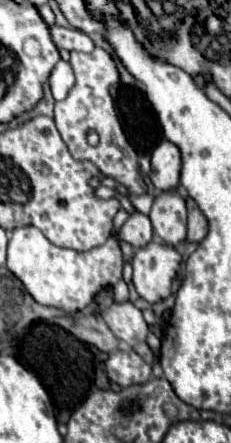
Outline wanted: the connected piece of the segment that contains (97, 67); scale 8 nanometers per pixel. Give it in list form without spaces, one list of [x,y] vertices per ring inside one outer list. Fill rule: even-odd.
[[[94,49],[90,53],[70,51],[70,65],[74,69],[76,83],[68,91],[66,99],[56,101],[56,105],[54,105],[56,129],[60,131],[70,155],[74,159],[88,159],[88,161],[96,163],[96,167],[100,169],[102,175],[114,177],[116,181],[126,185],[136,195],[144,195],[146,185],[138,171],[138,153],[132,149],[132,145],[128,143],[128,139],[122,131],[122,125],[116,117],[114,101],[108,91],[108,87],[112,83],[120,81],[114,59],[104,49]],[[88,129],[94,129],[100,135],[100,143],[96,147],[90,147],[86,141]]]

